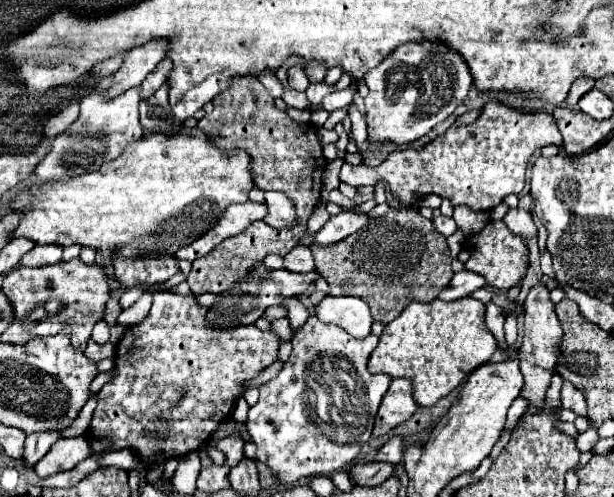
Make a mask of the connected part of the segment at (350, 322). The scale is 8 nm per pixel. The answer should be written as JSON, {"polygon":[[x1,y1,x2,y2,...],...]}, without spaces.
{"polygon":[[323,297,319,305,315,305,315,313,317,317,323,321,323,323,335,323,339,327,343,327,345,331,349,331,353,337,367,337,371,333,371,313,369,313,369,307,363,299,359,297]]}

